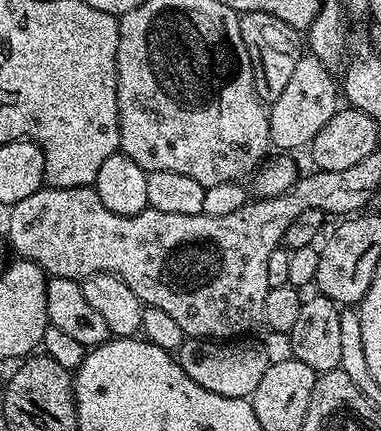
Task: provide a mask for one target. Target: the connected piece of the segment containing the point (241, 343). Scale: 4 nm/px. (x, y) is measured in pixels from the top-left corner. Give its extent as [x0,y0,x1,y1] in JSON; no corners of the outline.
[177,338,269,398]

